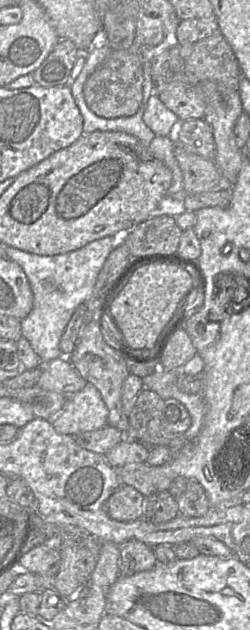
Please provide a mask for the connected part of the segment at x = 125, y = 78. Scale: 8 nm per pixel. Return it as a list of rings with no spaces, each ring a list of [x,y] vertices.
[[[111,49],[98,68],[86,80],[84,93],[83,133],[96,131],[124,132],[149,146],[155,133],[144,123],[149,99],[143,97],[143,63],[137,53],[128,49]]]

